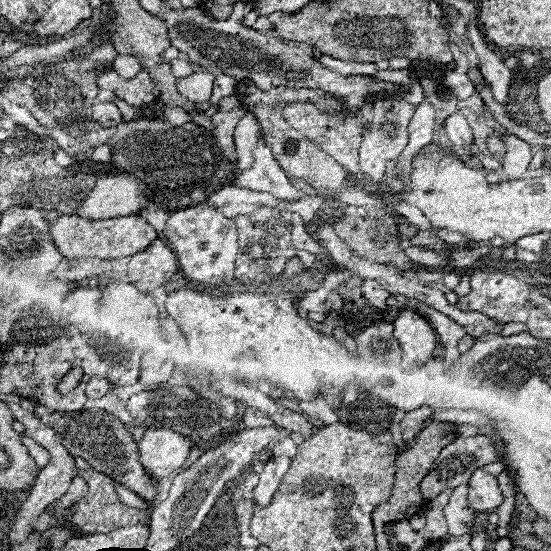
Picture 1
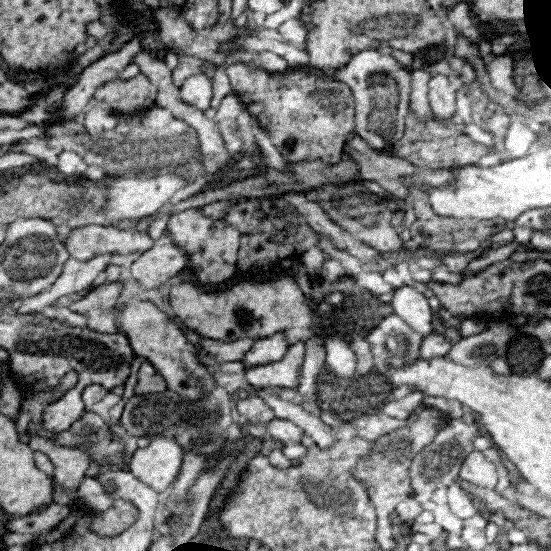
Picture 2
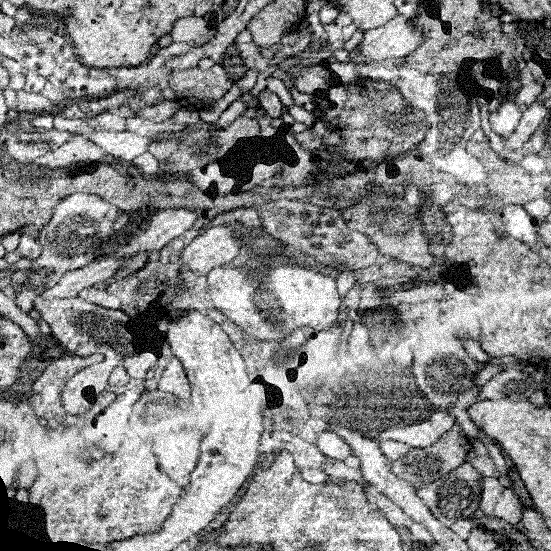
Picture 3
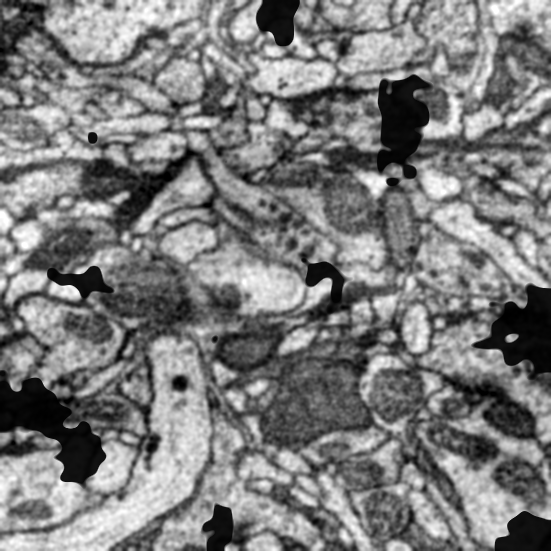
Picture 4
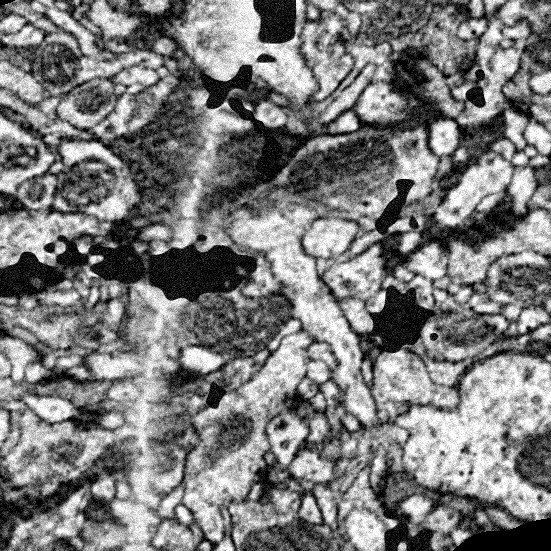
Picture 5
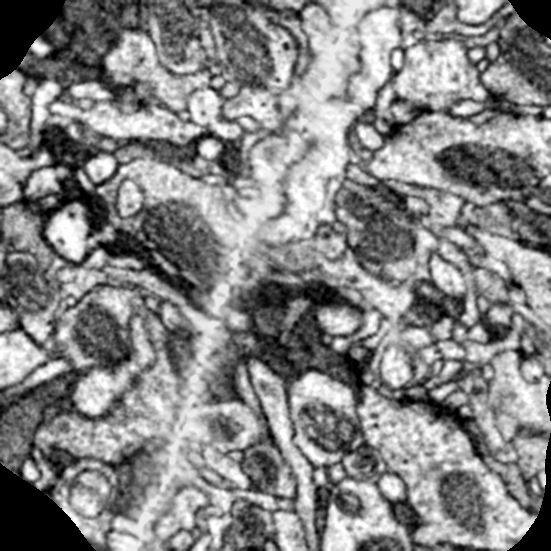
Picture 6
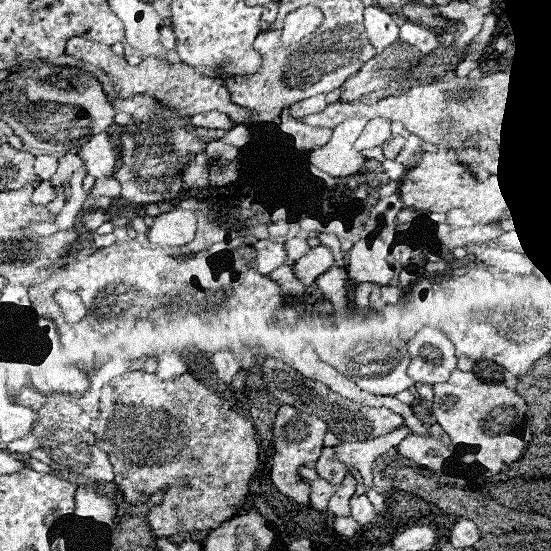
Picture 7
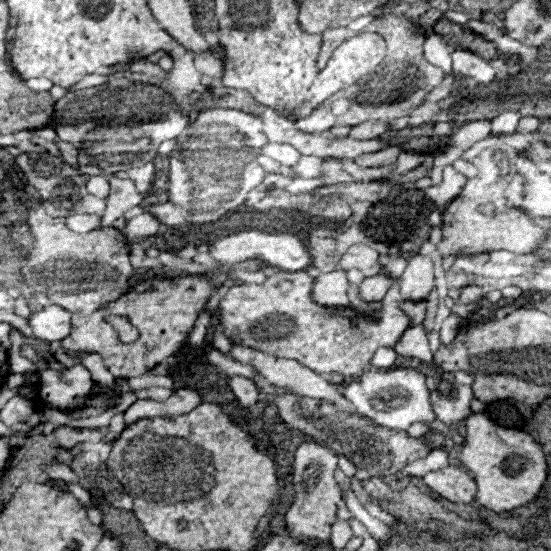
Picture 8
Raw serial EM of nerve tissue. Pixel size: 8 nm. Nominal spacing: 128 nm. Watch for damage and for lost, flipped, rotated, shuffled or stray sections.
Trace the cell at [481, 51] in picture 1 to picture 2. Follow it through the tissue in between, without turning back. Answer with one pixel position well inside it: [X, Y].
[499, 68]

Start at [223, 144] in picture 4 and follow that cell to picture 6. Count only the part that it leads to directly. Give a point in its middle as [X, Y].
[354, 145]

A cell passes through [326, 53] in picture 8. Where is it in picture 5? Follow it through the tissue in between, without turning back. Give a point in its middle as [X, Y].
[230, 457]

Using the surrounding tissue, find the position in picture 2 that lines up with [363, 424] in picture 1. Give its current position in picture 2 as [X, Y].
[362, 412]

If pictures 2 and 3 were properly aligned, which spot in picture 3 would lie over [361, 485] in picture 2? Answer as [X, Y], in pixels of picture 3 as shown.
[387, 503]

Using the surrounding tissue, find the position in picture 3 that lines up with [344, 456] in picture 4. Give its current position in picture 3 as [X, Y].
[402, 443]

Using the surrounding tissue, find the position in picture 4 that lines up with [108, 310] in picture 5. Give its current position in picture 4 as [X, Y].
[422, 264]

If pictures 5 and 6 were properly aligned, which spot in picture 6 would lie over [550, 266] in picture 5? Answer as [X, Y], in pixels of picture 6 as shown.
[144, 10]

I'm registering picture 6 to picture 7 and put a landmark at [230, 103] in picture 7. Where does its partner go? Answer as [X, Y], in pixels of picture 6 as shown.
[399, 145]

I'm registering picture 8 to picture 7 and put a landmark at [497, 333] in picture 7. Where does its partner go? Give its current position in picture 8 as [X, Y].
[523, 376]

